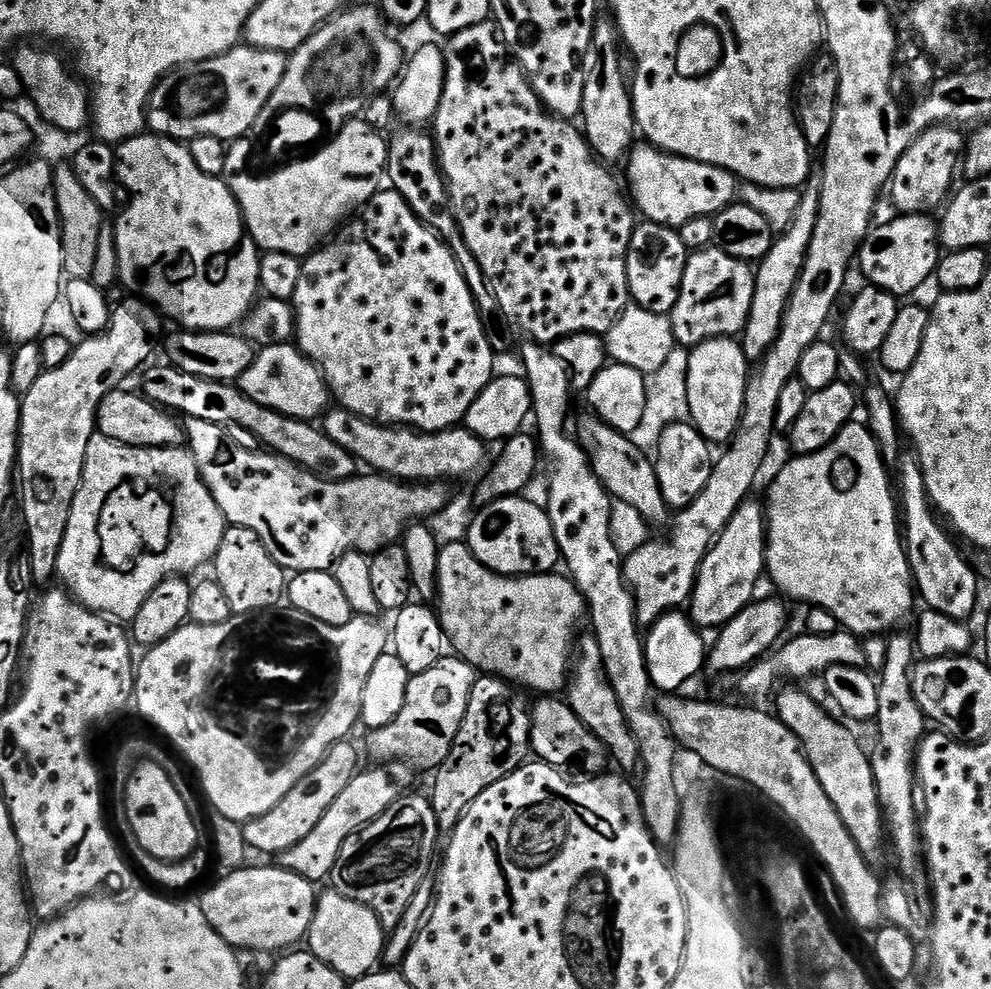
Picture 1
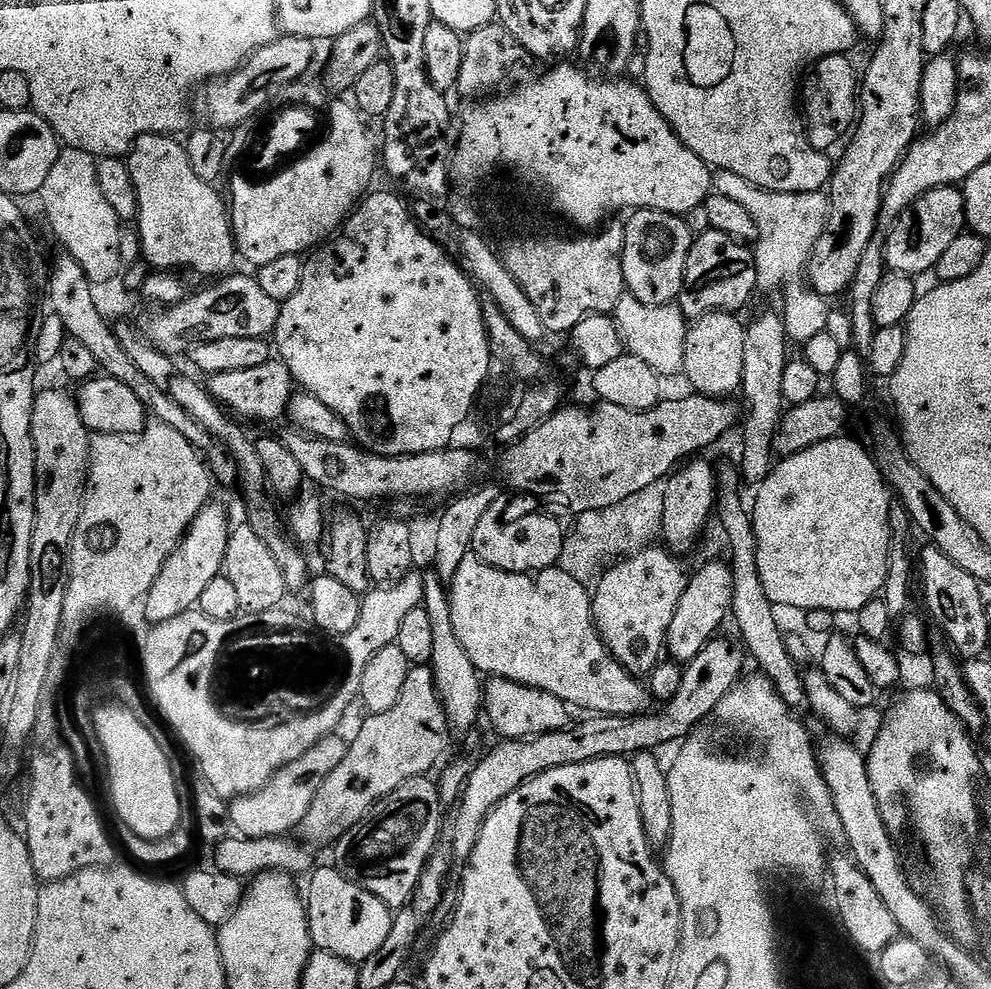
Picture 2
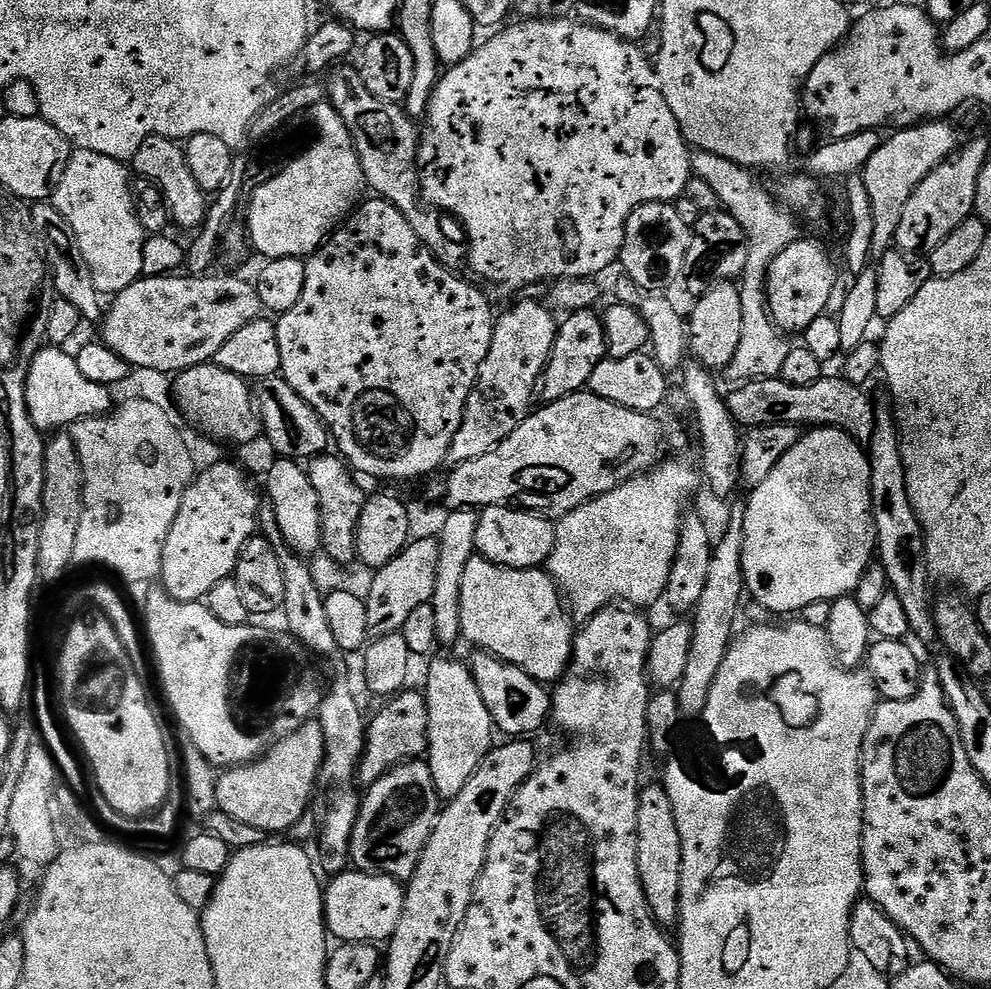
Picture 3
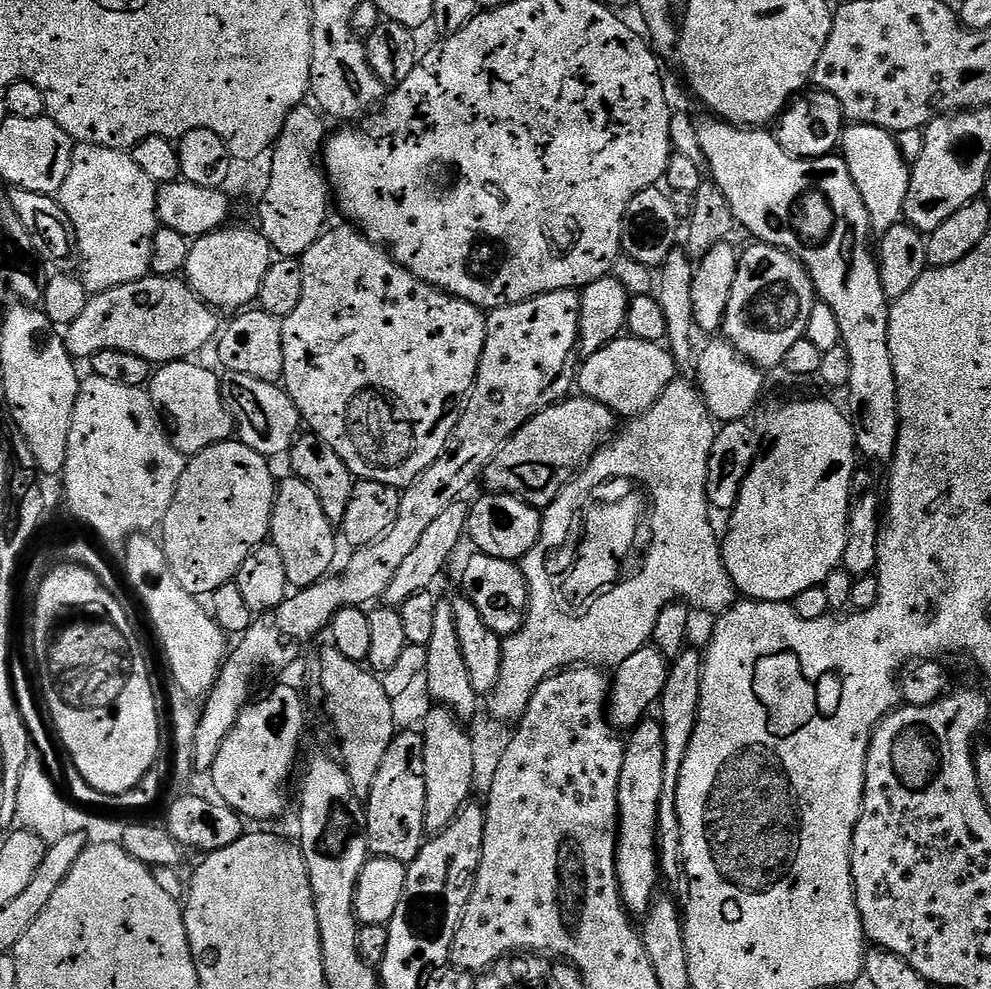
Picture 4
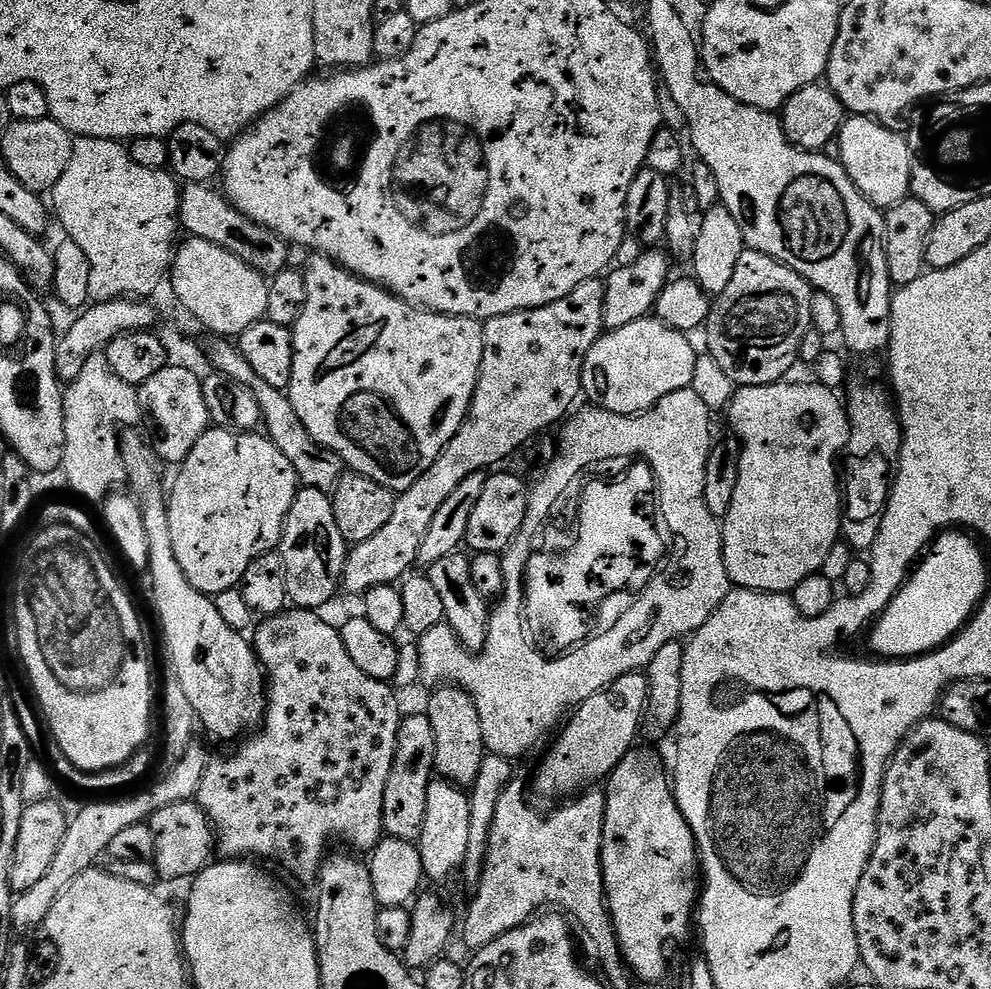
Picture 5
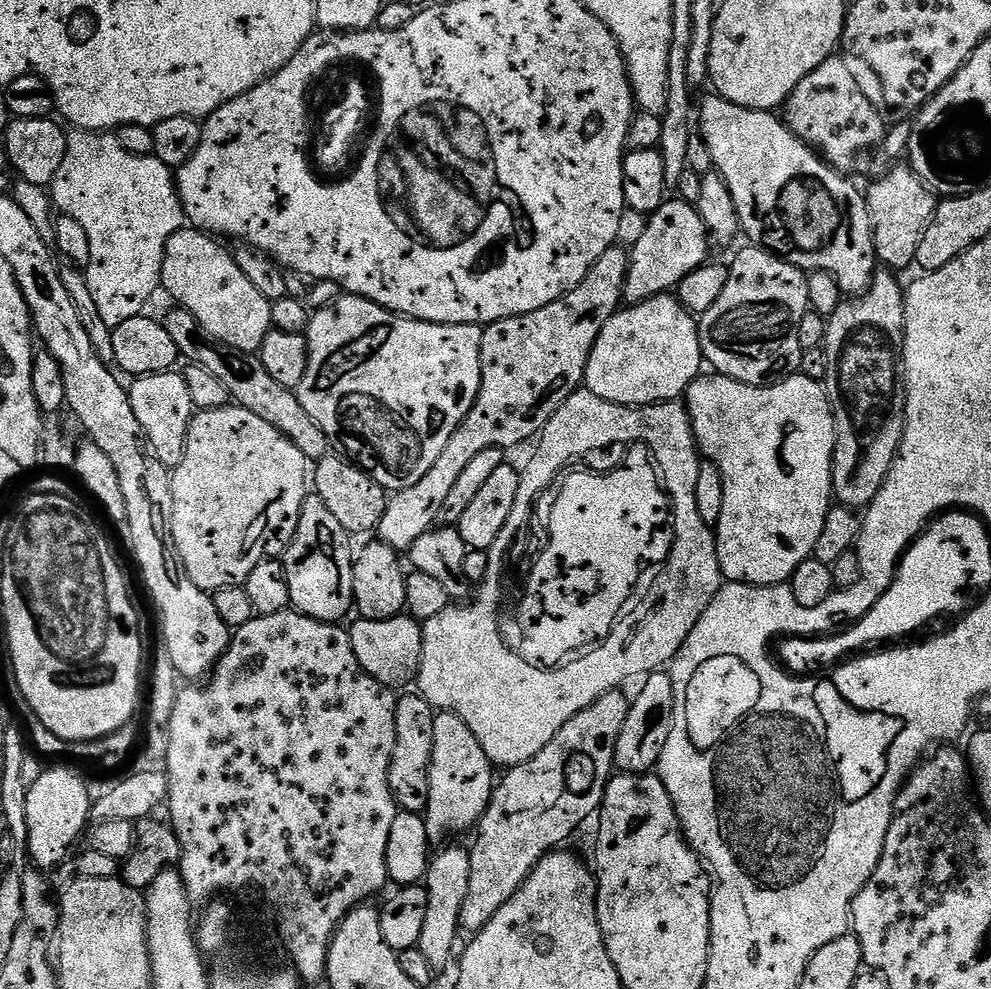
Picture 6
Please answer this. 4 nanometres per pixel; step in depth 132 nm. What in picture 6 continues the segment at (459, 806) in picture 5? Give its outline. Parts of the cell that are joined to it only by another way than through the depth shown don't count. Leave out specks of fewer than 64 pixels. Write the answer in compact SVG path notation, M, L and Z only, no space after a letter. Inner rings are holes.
M444 846L440 852L431 857L426 877L428 897L426 898L426 919L422 926L422 938L418 938L416 947L430 962L433 970L444 968L452 960L452 951L456 948L456 932L461 931L460 911L462 898L466 898L466 886L470 886L470 858L469 849L448 848Z

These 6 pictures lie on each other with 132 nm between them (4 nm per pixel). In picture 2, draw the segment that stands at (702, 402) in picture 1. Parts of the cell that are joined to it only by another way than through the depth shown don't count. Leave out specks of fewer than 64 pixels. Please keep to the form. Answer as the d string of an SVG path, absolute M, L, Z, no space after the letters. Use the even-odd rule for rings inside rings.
M711 312L689 327L683 373L699 395L728 398L731 392L741 391L747 334L745 321L740 321L740 318L731 312Z

